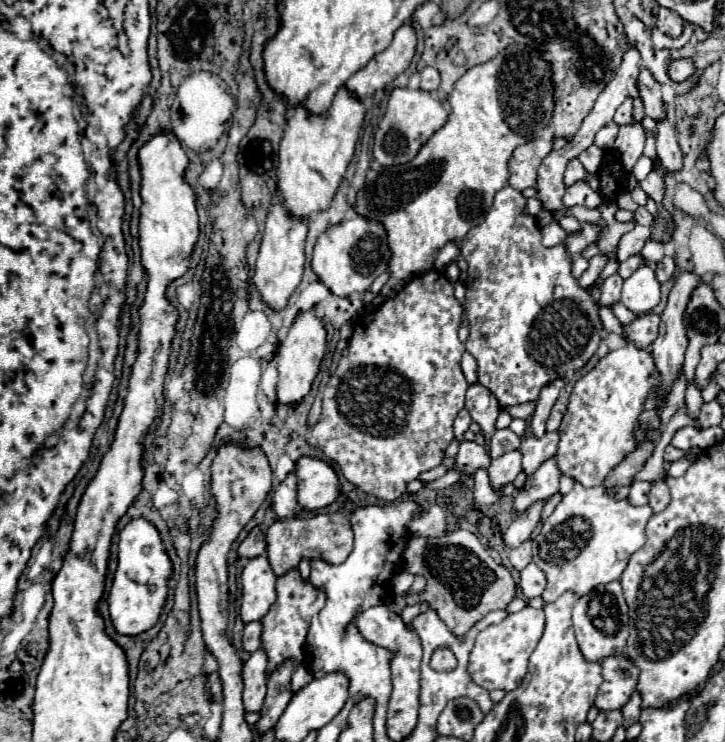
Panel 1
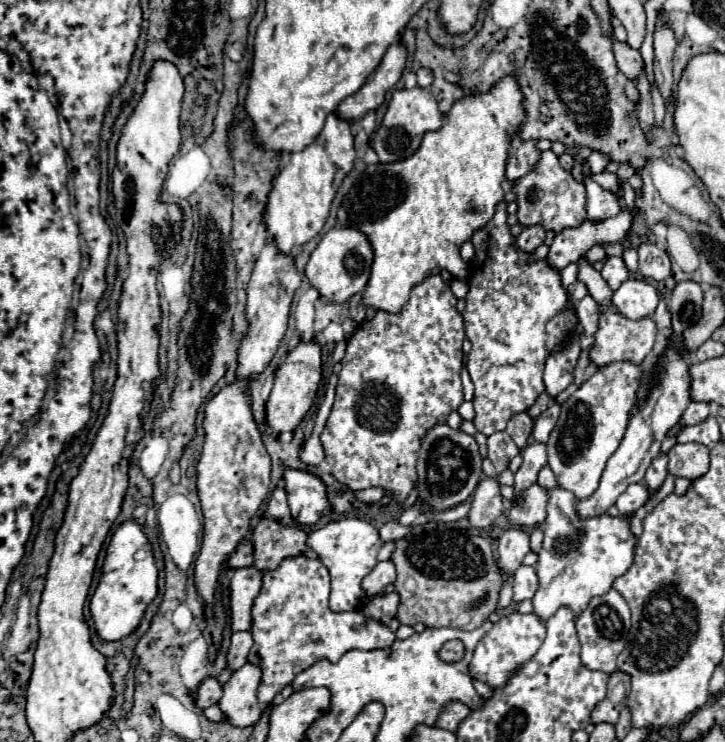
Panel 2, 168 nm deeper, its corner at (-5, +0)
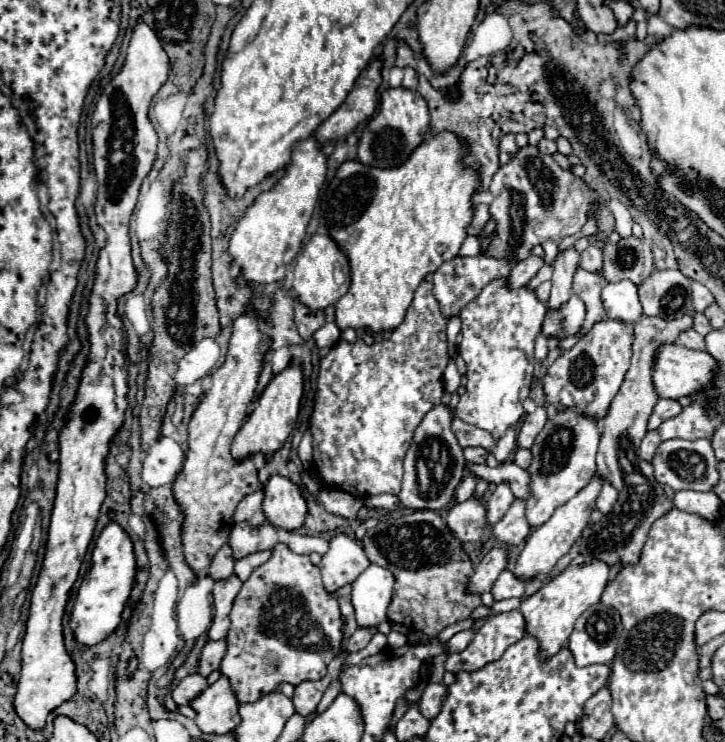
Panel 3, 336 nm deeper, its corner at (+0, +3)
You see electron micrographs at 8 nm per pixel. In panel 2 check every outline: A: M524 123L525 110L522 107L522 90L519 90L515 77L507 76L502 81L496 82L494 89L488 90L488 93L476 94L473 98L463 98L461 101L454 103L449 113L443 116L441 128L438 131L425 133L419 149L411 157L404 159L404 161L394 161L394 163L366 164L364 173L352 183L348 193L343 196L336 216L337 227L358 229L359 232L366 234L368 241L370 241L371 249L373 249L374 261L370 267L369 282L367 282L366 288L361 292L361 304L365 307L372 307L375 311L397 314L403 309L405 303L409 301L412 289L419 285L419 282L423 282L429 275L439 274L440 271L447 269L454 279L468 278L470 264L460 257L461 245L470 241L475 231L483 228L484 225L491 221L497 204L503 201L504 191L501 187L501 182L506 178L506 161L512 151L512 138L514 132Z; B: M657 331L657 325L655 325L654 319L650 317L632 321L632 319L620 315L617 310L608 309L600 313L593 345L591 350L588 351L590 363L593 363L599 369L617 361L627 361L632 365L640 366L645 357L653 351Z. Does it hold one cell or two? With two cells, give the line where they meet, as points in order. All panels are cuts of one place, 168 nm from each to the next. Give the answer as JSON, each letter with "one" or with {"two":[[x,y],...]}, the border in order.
{"A":"one","B":"one"}

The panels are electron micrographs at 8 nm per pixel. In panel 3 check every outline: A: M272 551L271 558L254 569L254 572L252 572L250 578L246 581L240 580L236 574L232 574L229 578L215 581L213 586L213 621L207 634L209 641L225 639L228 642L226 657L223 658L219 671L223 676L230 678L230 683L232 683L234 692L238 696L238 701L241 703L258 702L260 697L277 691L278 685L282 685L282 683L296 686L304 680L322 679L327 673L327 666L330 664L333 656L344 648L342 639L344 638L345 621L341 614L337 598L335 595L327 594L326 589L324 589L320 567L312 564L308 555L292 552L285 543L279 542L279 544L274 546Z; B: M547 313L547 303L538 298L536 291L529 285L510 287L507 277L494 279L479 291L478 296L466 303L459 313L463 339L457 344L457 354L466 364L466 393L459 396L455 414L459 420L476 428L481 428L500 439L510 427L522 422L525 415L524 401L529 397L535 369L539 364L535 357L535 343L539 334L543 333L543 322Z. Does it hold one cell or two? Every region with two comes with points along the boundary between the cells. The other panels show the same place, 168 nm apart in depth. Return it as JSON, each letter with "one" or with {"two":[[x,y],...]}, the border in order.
{"A":{"two":[[243,581],[231,606],[229,631],[225,639]]},"B":"one"}

